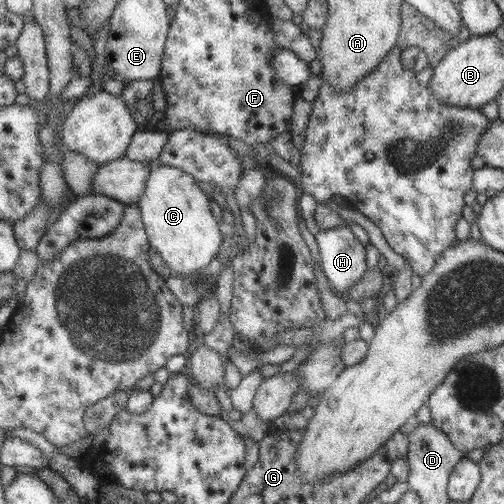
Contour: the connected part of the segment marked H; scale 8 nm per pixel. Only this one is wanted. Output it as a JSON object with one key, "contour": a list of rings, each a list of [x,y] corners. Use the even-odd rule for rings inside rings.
{"contour":[[[347,226],[320,230],[314,237],[324,277],[331,287],[345,294],[367,269],[365,246]]]}

